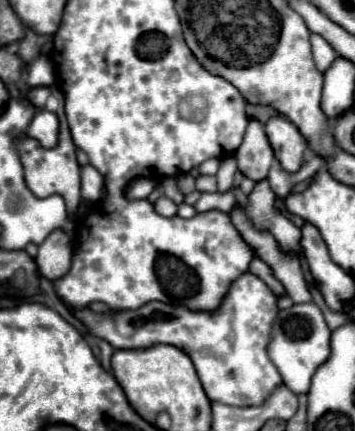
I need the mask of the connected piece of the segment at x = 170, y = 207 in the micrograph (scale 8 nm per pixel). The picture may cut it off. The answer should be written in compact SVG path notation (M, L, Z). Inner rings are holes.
M164 195L154 203L154 207L156 207L156 211L158 211L160 215L164 215L164 217L174 217L176 211L178 211L178 205L176 205L172 199L164 197Z

